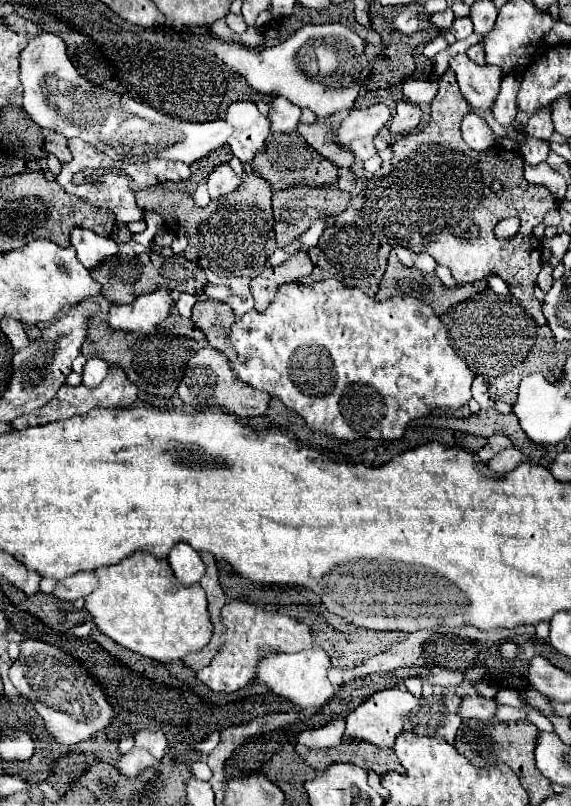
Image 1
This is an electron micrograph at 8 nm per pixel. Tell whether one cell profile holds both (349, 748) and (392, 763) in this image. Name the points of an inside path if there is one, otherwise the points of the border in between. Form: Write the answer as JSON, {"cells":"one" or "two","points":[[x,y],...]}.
{"cells":"one","points":[[370,757]]}

